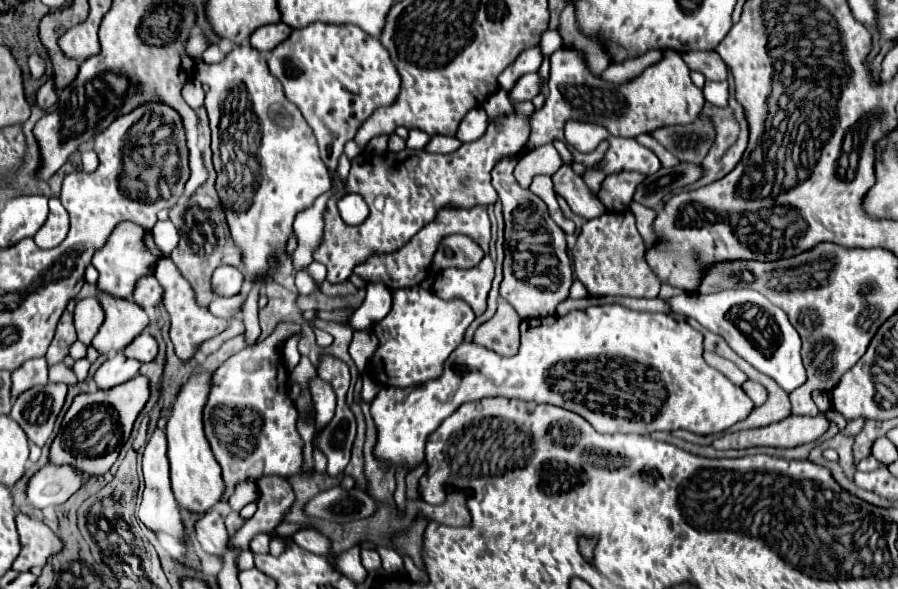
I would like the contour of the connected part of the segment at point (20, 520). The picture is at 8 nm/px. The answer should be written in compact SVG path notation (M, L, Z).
M17 514L17 532L21 538L21 554L13 562L13 570L17 572L29 572L33 566L43 568L51 556L63 550L61 538L27 514Z

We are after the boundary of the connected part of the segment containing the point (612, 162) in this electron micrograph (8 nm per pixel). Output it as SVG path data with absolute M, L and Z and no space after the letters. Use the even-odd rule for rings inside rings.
M613 138L605 158L601 160L603 172L613 174L621 170L637 170L641 174L655 174L661 168L659 158L633 138Z

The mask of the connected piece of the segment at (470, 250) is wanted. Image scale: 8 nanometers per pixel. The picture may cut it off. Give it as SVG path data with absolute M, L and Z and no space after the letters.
M453 234L449 238L445 238L433 258L433 266L437 270L445 270L445 268L473 268L481 262L481 258L485 256L485 252L481 250L479 244L475 244L471 238Z

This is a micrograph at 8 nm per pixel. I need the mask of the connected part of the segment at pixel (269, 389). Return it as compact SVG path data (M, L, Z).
M281 322L263 342L243 348L225 360L211 376L211 390L203 408L205 438L215 460L223 468L227 494L239 480L257 480L259 476L279 474L295 476L303 464L303 442L297 434L297 408L285 388L287 372L283 368L281 346L301 330L295 322Z

